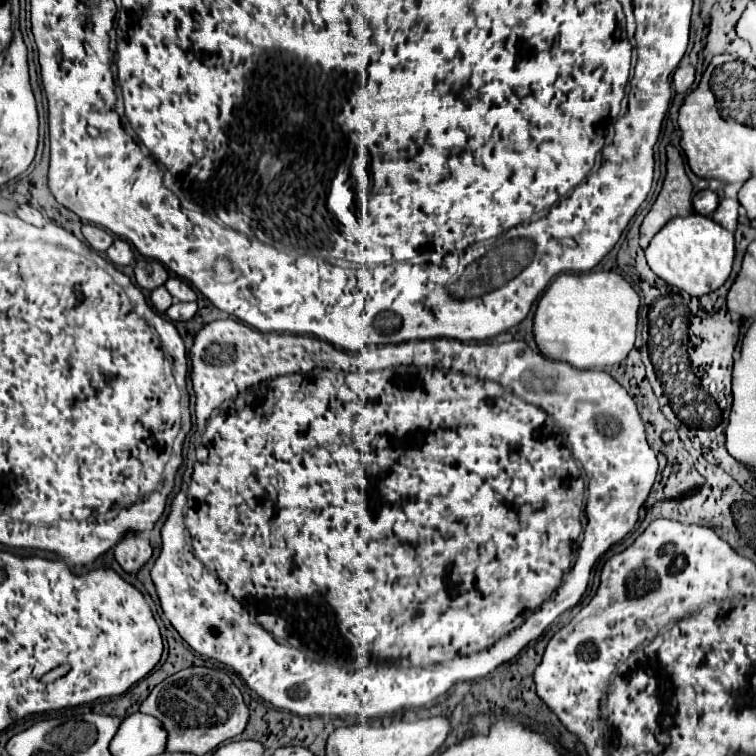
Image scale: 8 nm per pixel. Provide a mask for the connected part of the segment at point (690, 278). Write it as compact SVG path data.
M699 213L671 219L671 223L667 223L667 227L663 227L663 231L659 231L645 249L647 263L655 275L695 297L707 295L727 281L733 255L733 233L719 227L711 217L703 217Z

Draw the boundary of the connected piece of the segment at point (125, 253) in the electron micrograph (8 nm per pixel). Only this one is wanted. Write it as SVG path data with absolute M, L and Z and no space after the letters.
M115 237L113 245L107 249L107 257L109 257L115 265L131 265L131 263L133 263L131 245L129 245L125 239Z

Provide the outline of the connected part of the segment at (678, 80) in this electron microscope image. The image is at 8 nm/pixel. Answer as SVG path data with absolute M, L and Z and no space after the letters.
M681 63L673 75L673 81L675 81L675 89L681 93L685 89L689 89L695 81L695 67L689 65L689 63Z

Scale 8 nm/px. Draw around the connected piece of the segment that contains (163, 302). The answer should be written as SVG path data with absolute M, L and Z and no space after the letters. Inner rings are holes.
M161 285L161 287L157 287L157 289L153 289L153 291L151 291L151 303L155 305L155 309L157 309L157 311L165 313L165 311L171 307L173 297L171 297L171 295L169 295L169 291Z

